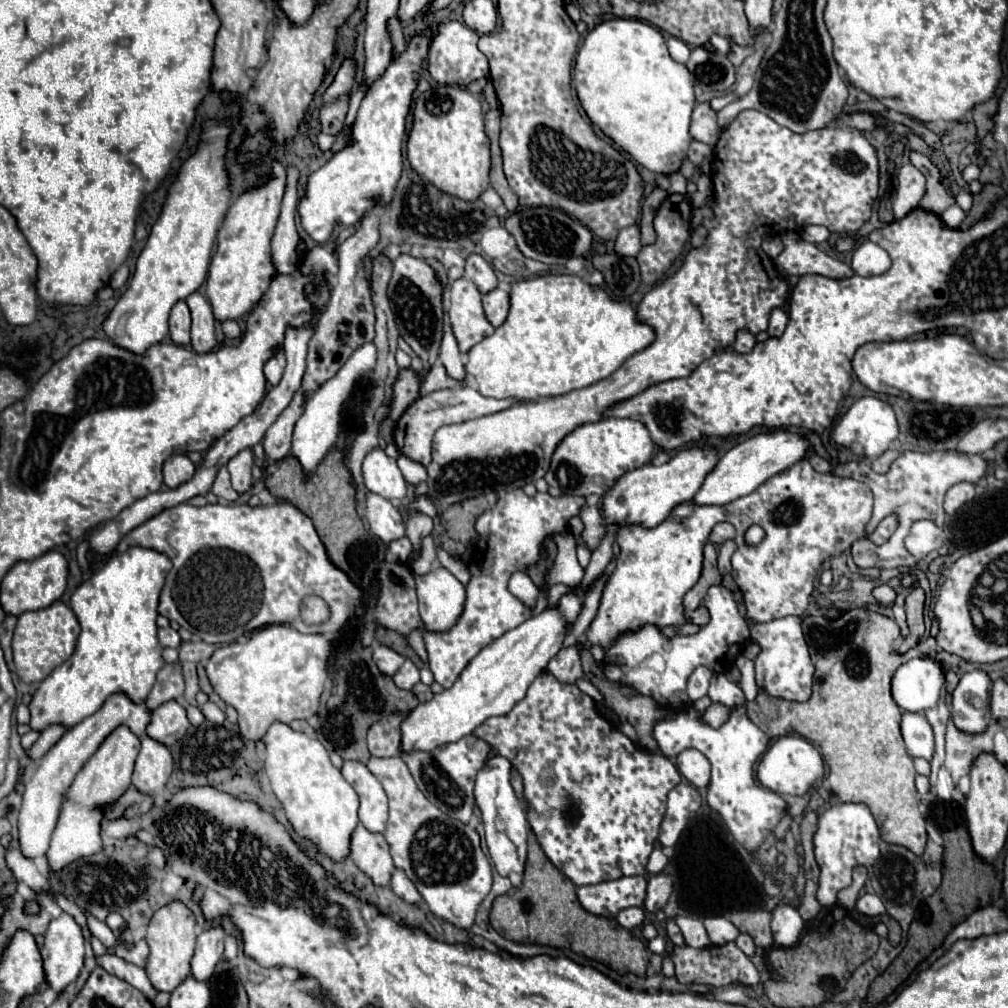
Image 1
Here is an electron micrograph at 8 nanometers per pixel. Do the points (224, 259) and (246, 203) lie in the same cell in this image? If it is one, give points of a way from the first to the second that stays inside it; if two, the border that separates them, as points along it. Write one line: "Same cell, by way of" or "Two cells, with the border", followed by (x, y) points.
Same cell, by way of (246, 239)

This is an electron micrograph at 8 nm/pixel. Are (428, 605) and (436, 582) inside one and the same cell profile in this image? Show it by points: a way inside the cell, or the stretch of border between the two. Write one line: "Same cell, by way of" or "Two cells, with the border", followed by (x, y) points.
Same cell, by way of (431, 594)

